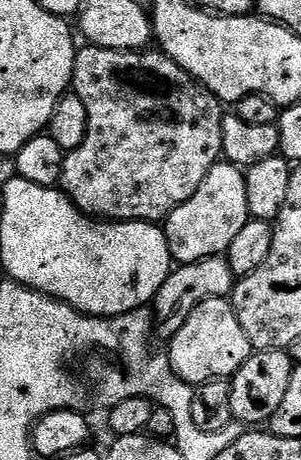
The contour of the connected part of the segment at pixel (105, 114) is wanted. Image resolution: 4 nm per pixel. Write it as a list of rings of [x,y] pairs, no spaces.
[[[83,45],[74,55],[74,81],[72,93],[84,100],[84,108],[88,108],[88,136],[84,136],[84,144],[80,148],[69,151],[64,160],[61,189],[67,198],[82,211],[83,214],[95,220],[109,220],[112,222],[152,222],[165,223],[166,218],[184,200],[188,200],[204,184],[204,176],[222,158],[222,116],[223,103],[217,96],[211,94],[201,82],[198,82],[184,68],[180,68],[167,54],[161,52],[143,52],[140,50],[109,50],[99,46]]]

